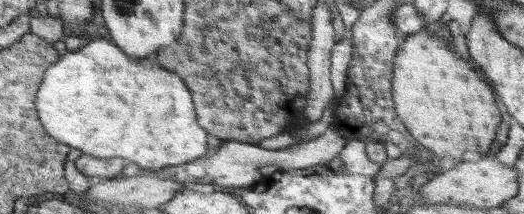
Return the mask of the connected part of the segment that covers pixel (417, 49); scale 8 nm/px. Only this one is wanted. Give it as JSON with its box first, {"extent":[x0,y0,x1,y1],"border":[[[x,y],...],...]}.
{"extent":[393,29,500,164],"border":[[[425,29],[410,34],[398,49],[398,59],[394,60],[393,100],[398,117],[417,144],[430,149],[438,160],[446,157],[460,164],[462,155],[469,150],[483,157],[488,155],[500,125],[492,87],[468,61],[448,47],[446,40],[428,34]]]}

